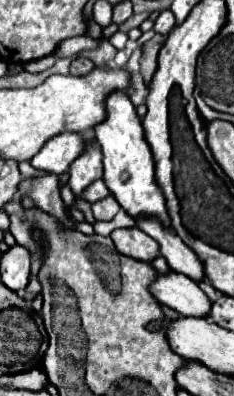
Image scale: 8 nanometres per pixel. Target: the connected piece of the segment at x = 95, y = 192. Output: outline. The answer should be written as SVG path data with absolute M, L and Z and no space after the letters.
M94 180L94 182L88 184L88 186L84 188L84 192L82 192L84 200L88 200L88 202L96 202L96 200L104 198L106 194L110 194L110 192L108 192L108 188L106 188L106 184L104 184L102 180Z

